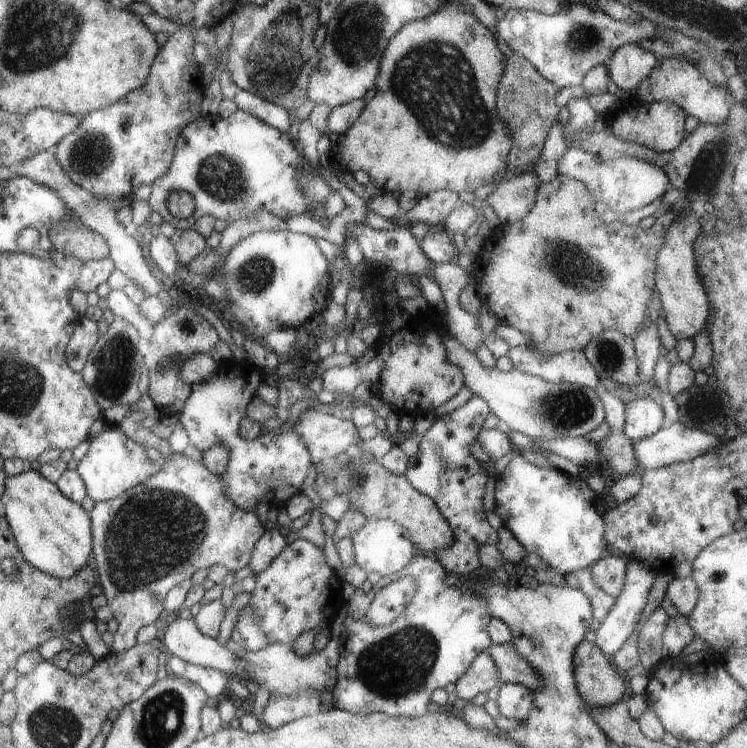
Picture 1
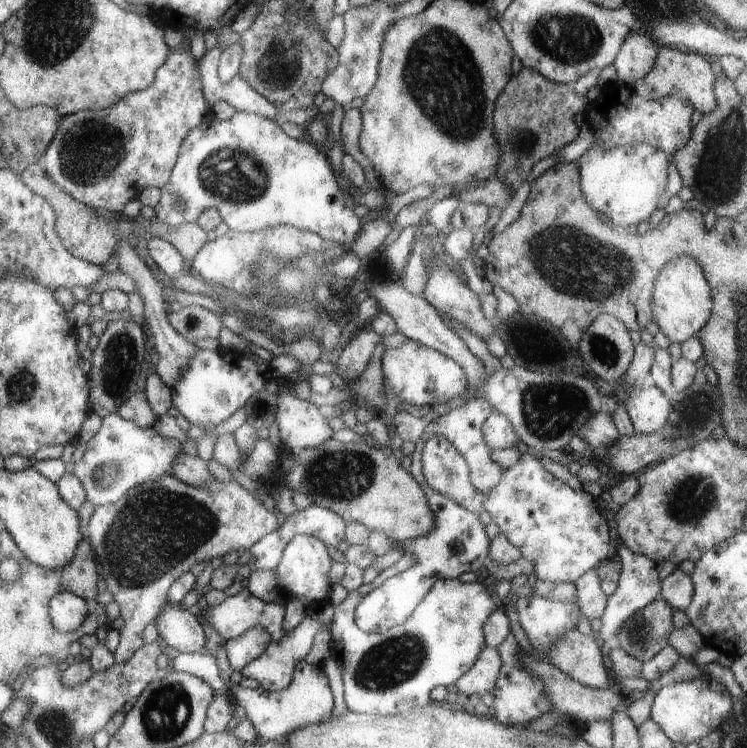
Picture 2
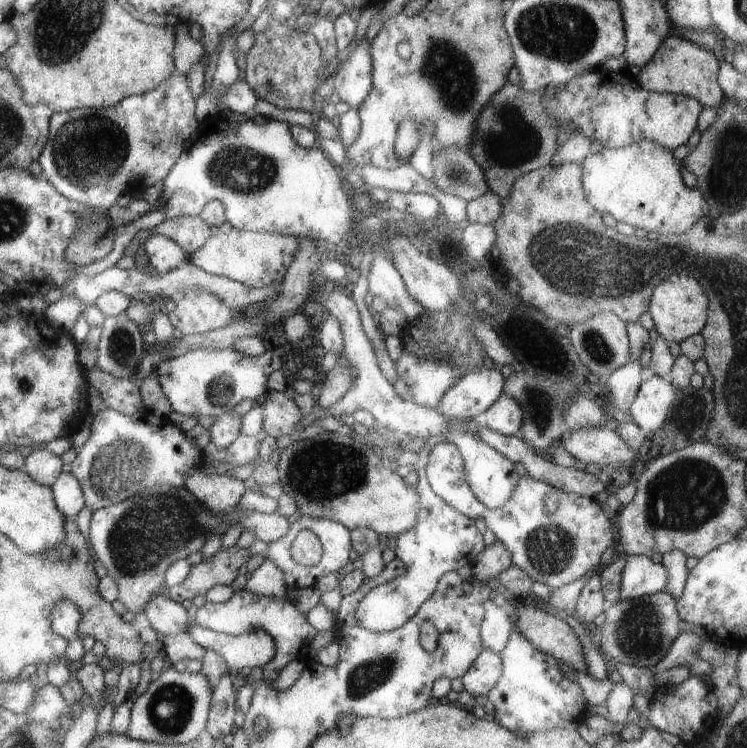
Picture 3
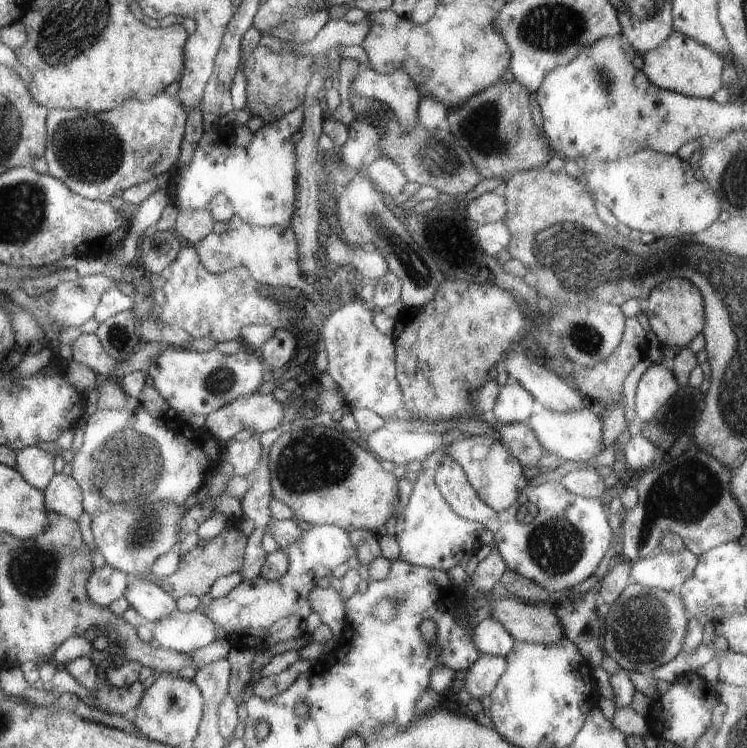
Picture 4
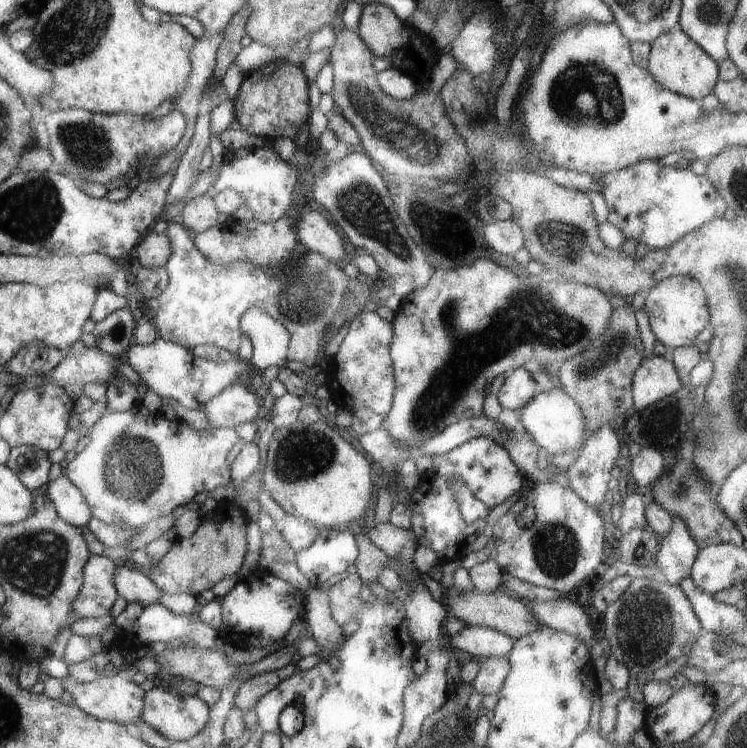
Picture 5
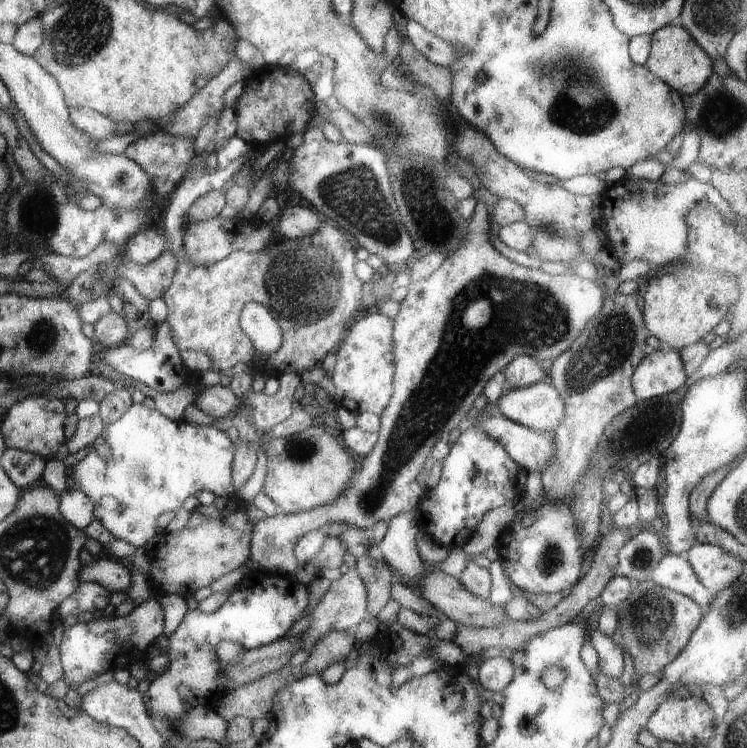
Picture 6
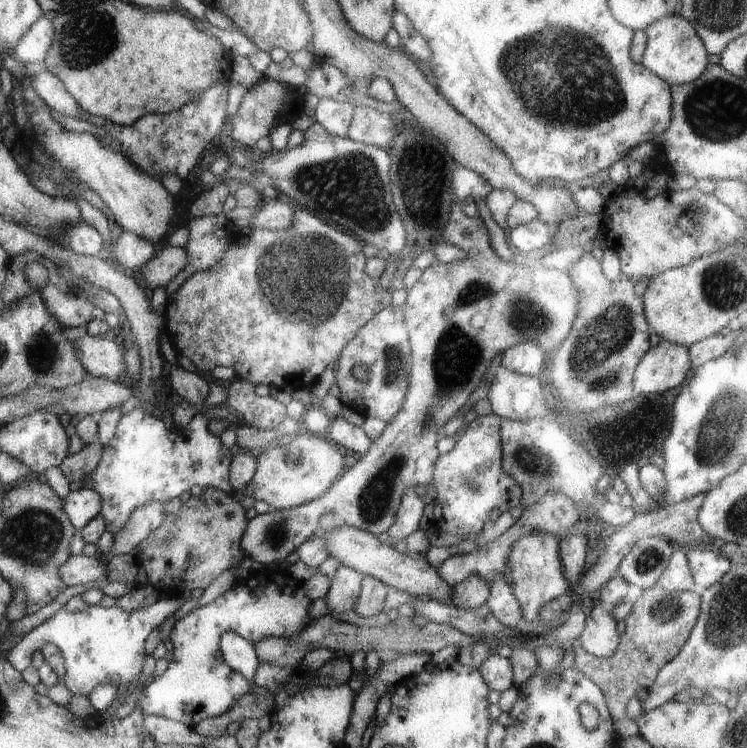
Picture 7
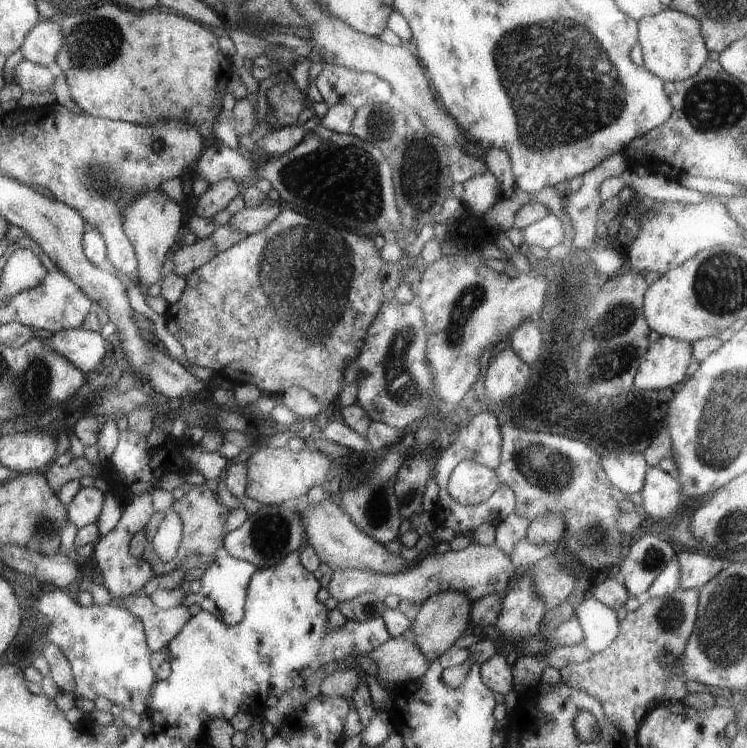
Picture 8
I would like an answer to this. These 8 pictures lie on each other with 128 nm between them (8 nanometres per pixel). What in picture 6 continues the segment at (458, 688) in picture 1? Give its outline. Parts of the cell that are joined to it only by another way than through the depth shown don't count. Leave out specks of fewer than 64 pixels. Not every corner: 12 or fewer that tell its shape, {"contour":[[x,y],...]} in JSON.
{"contour":[[484,658],[475,678],[483,689],[501,692],[513,676],[511,662]]}

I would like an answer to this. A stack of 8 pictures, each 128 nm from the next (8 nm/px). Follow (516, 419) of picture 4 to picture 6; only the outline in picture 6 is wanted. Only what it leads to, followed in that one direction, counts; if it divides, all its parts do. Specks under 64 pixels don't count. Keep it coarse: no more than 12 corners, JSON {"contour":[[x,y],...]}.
{"contour":[[514,356],[501,371],[505,391],[528,387],[543,378],[541,366]]}

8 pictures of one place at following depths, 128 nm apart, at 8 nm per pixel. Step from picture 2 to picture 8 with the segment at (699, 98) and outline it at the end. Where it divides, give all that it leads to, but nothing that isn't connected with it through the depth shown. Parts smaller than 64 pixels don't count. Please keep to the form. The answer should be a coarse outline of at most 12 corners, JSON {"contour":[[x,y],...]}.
{"contour":[[677,10],[637,22],[643,66],[663,83],[708,60],[699,22]]}

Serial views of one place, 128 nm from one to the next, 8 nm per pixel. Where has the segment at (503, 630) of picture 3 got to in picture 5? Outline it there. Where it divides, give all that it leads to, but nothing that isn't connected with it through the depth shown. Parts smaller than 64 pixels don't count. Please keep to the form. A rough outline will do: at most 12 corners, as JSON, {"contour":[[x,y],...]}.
{"contour":[[467,625],[449,635],[452,649],[475,659],[506,656],[514,639]]}

